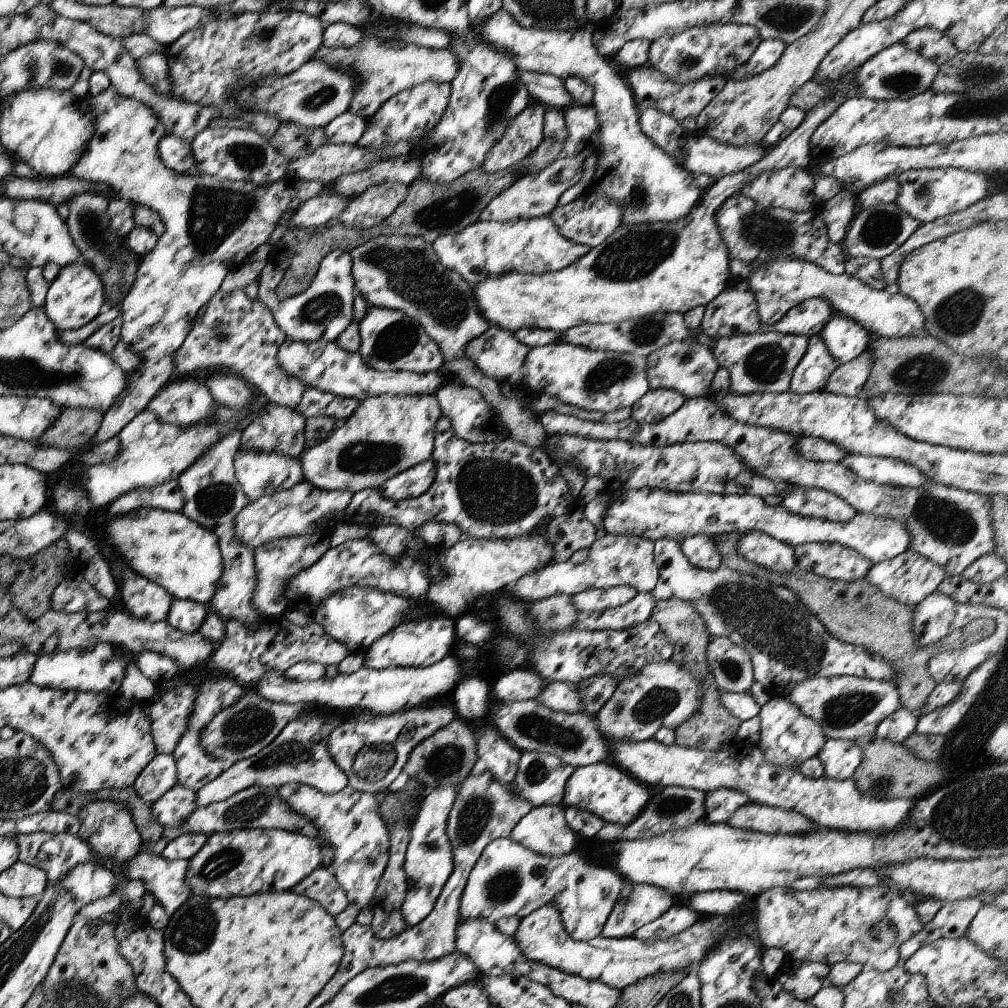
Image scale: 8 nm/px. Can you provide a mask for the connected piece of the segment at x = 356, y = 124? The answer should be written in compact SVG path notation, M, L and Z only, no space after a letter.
M348 110L325 126L327 142L333 145L356 145L367 129L368 123L368 119Z

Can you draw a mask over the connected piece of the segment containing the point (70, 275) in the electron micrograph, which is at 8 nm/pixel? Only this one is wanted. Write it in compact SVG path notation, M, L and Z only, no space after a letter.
M72 263L61 267L49 284L44 303L45 313L58 331L82 328L105 309L105 290L99 274L90 265Z

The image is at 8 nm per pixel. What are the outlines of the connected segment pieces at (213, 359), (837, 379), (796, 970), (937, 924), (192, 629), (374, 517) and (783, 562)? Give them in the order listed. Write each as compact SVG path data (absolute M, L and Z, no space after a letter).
M241 288L230 292L219 290L207 305L206 313L197 318L173 357L172 378L192 376L192 372L200 368L224 371L244 379L252 388L262 392L270 403L296 409L304 420L310 416L332 416L338 424L342 424L352 416L360 404L358 399L308 386L283 370L277 354L280 345L288 337L276 324L267 306L259 300L249 299Z
M866 349L850 362L840 364L823 389L837 395L859 396L869 379L873 362L873 350Z
M786 958L776 976L776 980L795 999L810 1002L811 998L825 985L829 973L827 964Z
M979 897L945 901L936 916L927 924L934 926L934 940L942 937L954 939L964 937L971 920L983 906Z
M176 599L172 601L167 622L172 628L185 633L196 633L202 626L209 607L190 599Z
M442 414L439 418L439 421L435 426L435 441L434 441L434 450L431 453L431 459L435 462L436 465L436 476L432 486L424 493L421 494L418 498L413 499L402 499L401 501L393 501L392 499L386 498L381 492L380 489L364 489L353 493L350 504L346 507L344 511L344 516L342 521L346 523L361 524L370 529L376 528L378 525L383 524L397 524L411 531L414 531L417 526L424 524L426 521L429 521L431 518L435 521L444 521L445 523L456 523L463 532L463 536L469 539L489 539L492 537L500 537L501 539L509 539L510 537L519 537L522 535L527 535L532 531L540 531L552 544L555 550L555 555L552 562L562 562L568 561L570 556L580 548L590 548L591 544L597 539L596 531L597 528L586 520L585 514L583 513L585 504L580 503L580 498L572 496L572 493L569 491L570 487L566 479L559 473L559 468L551 461L551 458L544 452L542 449L532 448L524 443L516 442L512 440L512 437L505 438L503 441L491 441L491 442L482 442L482 443L471 443L467 440L461 439L452 428L450 419Z
M760 531L739 535L737 553L754 565L775 573L787 573L797 566L795 547Z

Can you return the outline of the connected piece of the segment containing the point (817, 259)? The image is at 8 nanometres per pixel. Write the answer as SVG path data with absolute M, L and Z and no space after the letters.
M742 194L728 197L717 209L715 214L716 224L724 242L729 250L731 274L738 280L746 281L749 276L765 265L768 261L776 259L802 259L821 266L826 272L833 275L841 275L845 272L846 252L841 243L833 243L830 240L828 229L819 208L796 212L788 208L764 207L755 200Z

